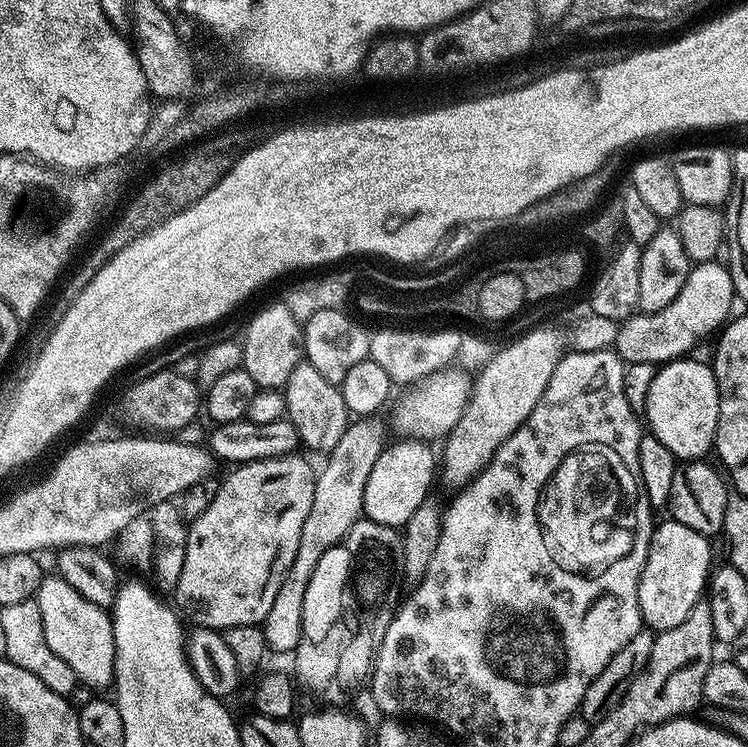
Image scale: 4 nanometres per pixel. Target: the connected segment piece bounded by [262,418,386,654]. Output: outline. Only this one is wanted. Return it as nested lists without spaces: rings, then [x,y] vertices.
[[[372,418],[353,419],[342,438],[338,438],[331,452],[327,453],[325,460],[328,461],[325,462],[324,469],[316,472],[314,501],[302,526],[298,551],[278,588],[270,614],[262,625],[264,637],[273,653],[290,654],[295,651],[301,638],[302,603],[305,602],[306,586],[309,585],[310,577],[326,550],[340,543],[363,513],[366,478],[370,478],[374,462],[378,462],[386,447],[386,440],[383,440],[376,422]]]

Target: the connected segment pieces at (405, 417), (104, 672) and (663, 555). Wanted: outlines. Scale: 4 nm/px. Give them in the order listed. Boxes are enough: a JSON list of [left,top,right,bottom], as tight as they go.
[[392,366,473,442],[34,574,116,689],[638,518,712,633]]

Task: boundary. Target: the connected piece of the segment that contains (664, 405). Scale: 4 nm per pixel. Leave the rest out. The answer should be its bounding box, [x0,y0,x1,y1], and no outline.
[643,358,720,462]

